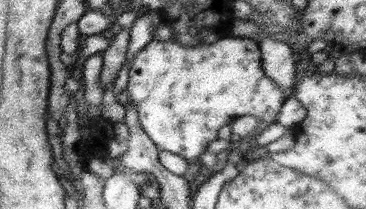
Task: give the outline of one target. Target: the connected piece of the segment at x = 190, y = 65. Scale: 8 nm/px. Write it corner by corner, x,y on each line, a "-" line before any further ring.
233,35
199,46
181,46
172,39
165,42
151,39
131,60
126,87
137,107
141,128
159,149
192,161
207,151
209,143
218,138
219,129
237,116
255,116
261,122
275,123
285,93
263,72
260,54
256,41

